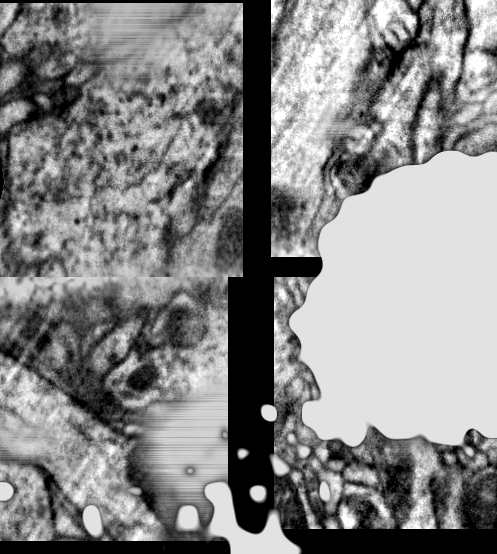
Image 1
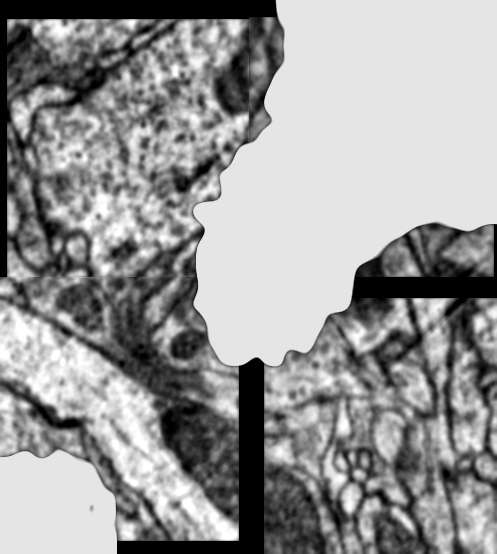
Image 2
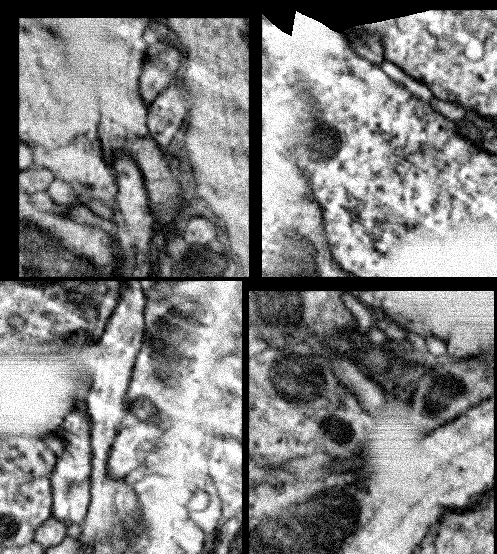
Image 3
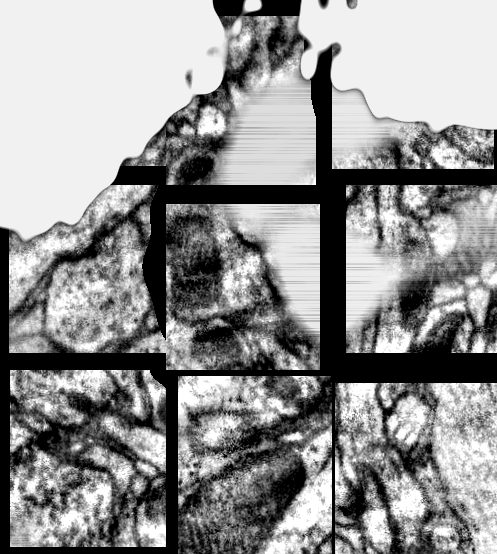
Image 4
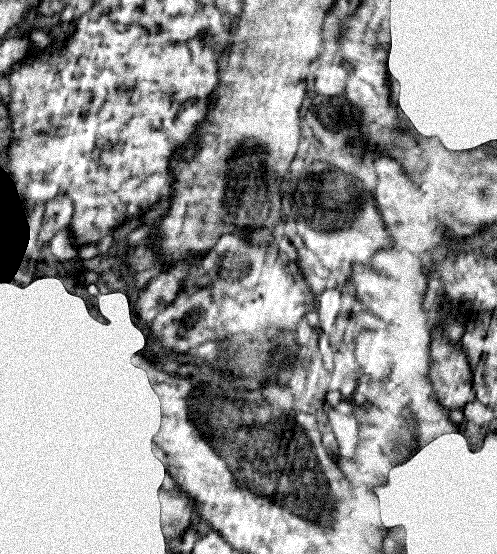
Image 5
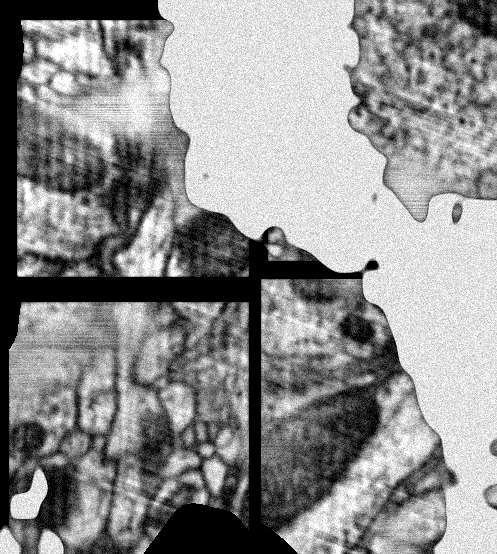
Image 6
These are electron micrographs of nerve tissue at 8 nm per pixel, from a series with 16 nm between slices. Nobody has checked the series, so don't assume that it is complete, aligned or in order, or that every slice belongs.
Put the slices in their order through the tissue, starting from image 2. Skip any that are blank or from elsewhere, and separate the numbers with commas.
2, 3, 6, 4, 1, 5

